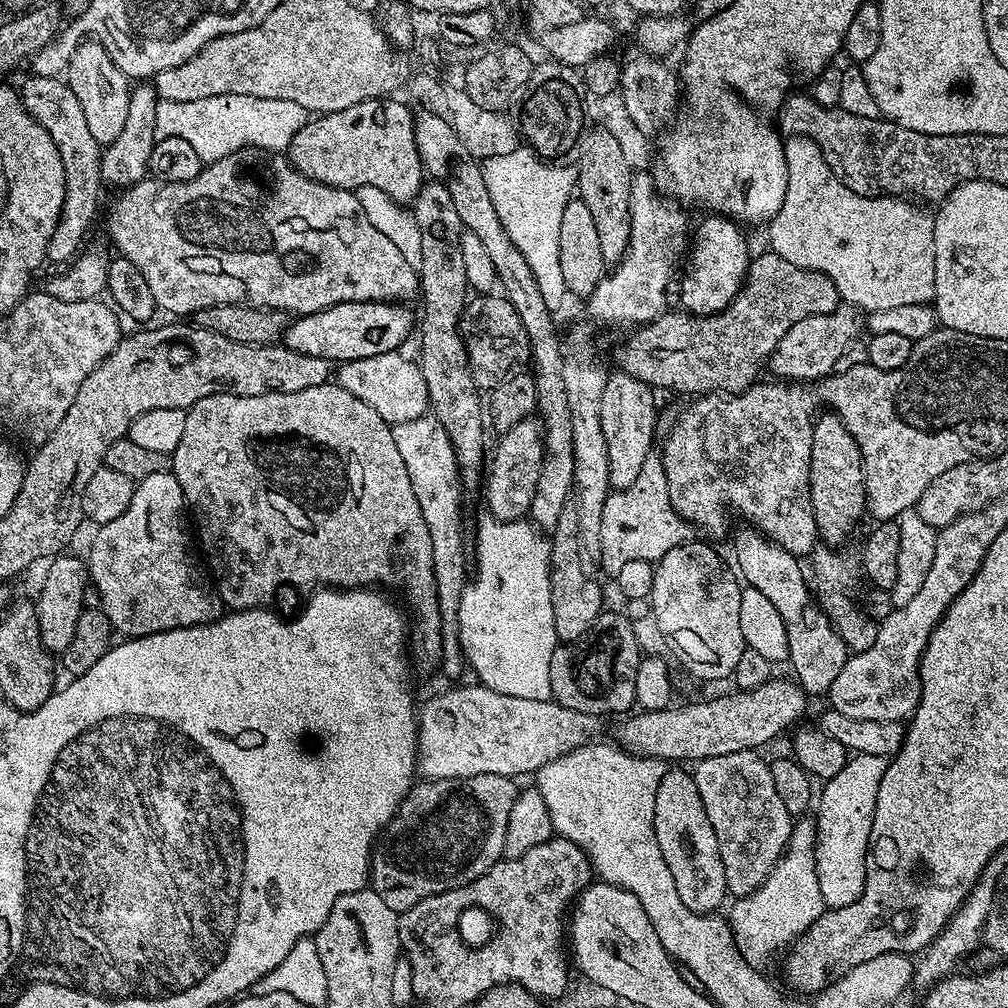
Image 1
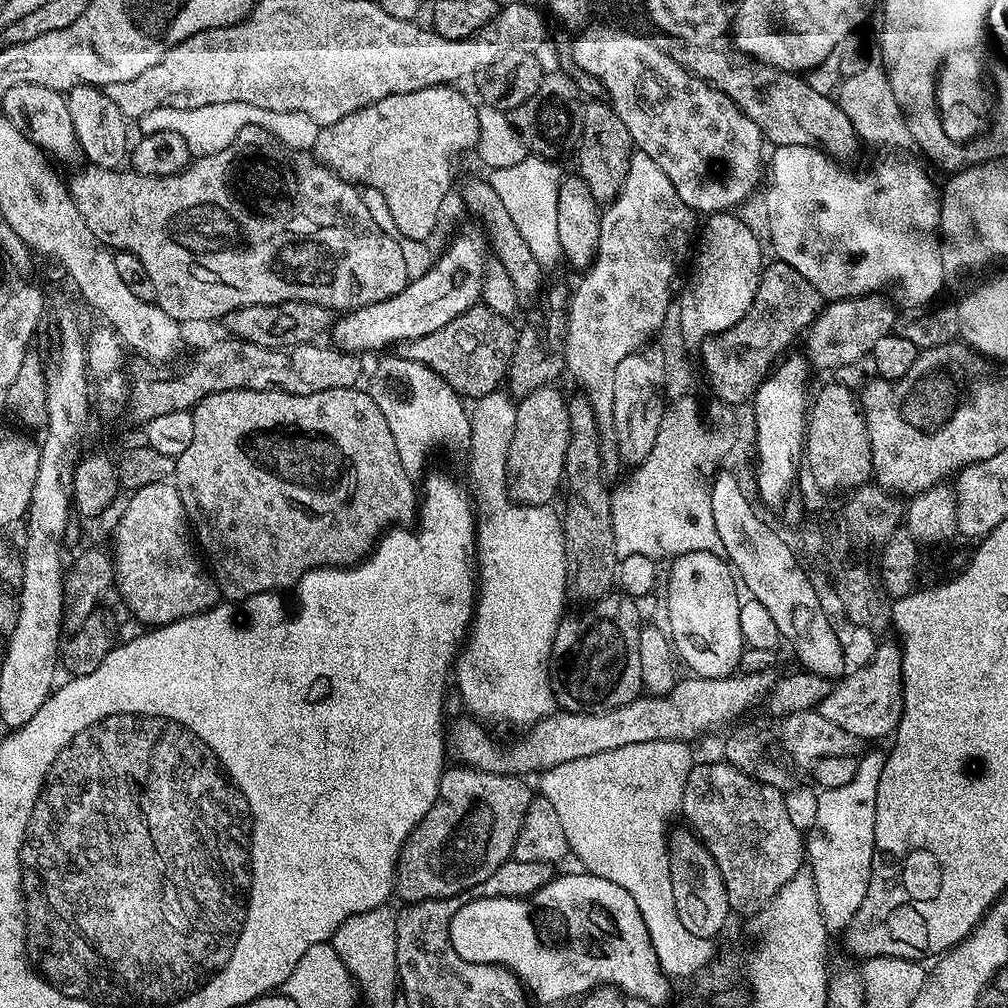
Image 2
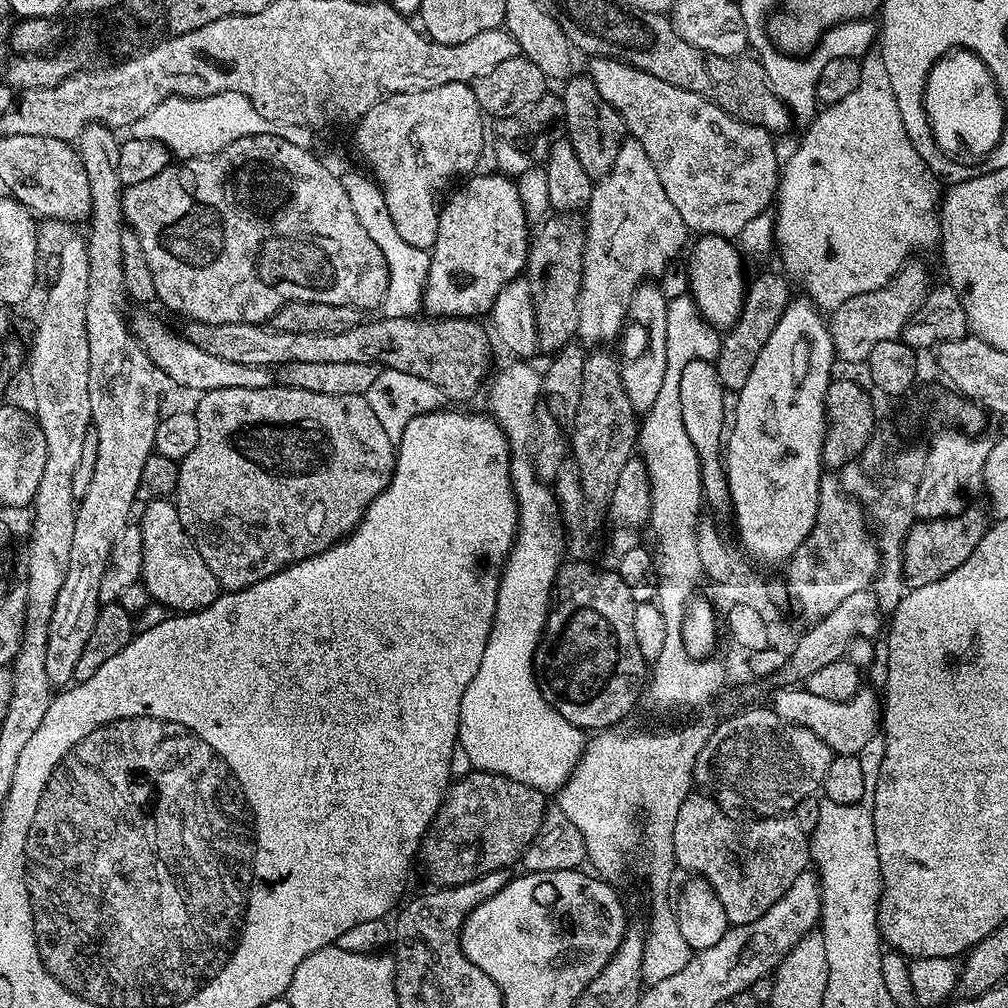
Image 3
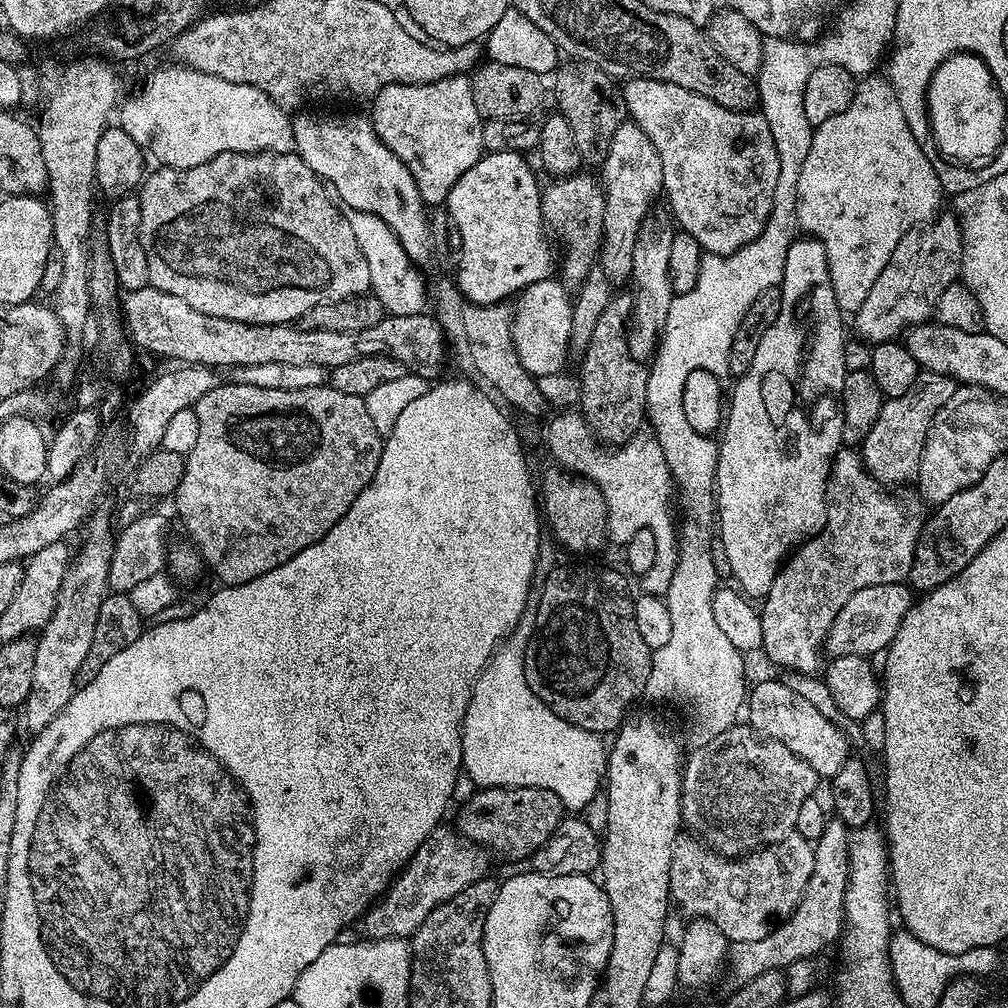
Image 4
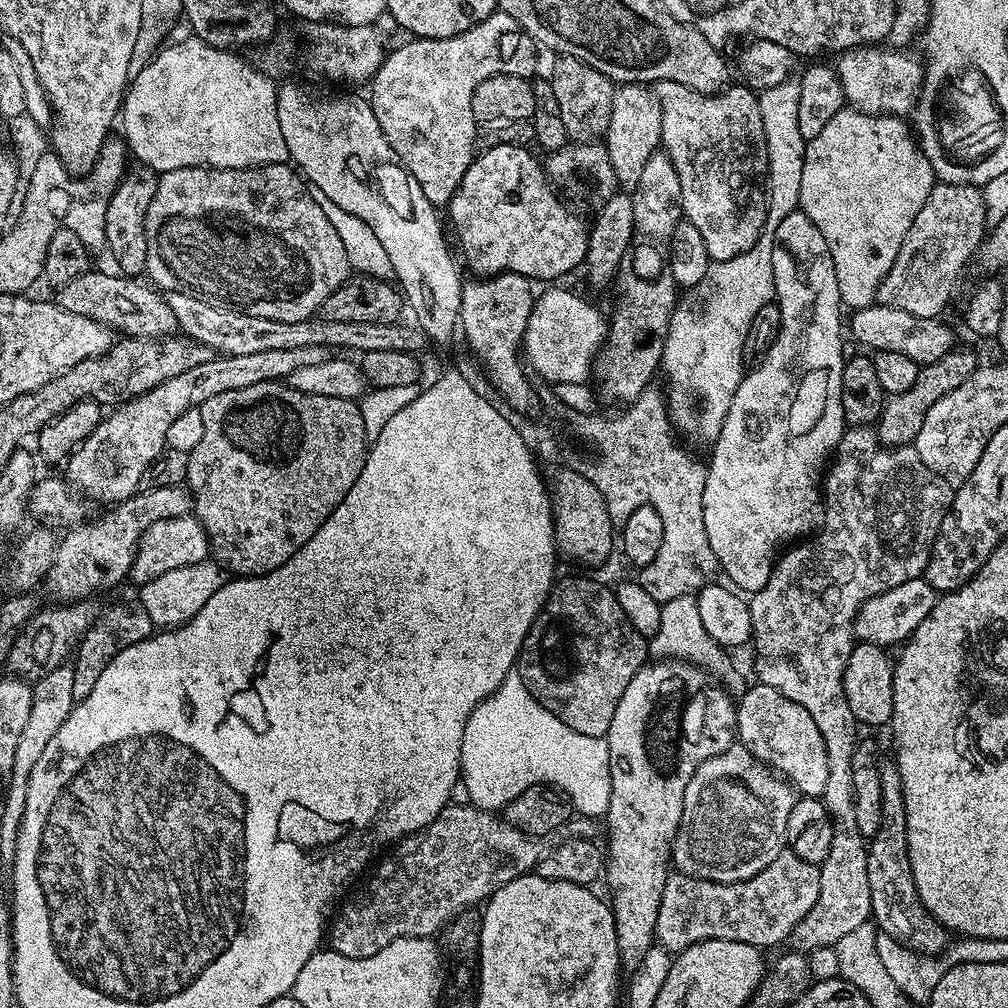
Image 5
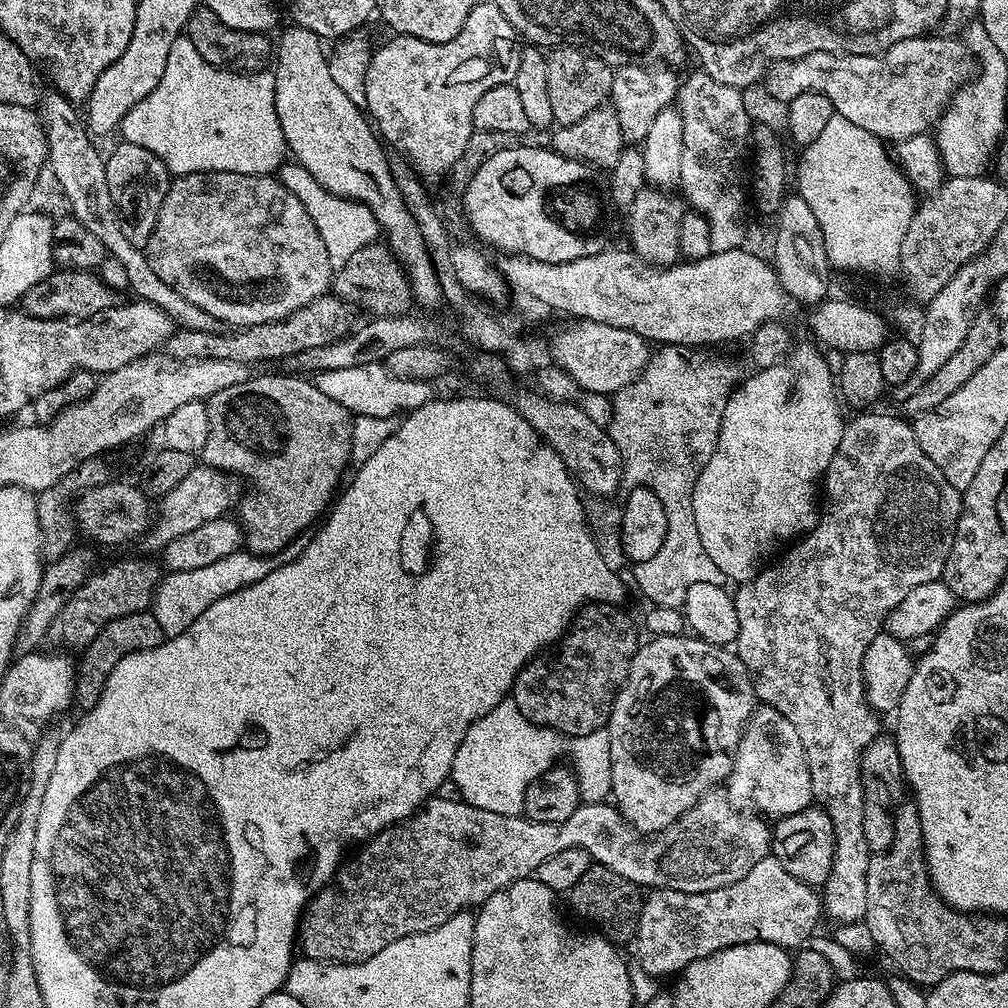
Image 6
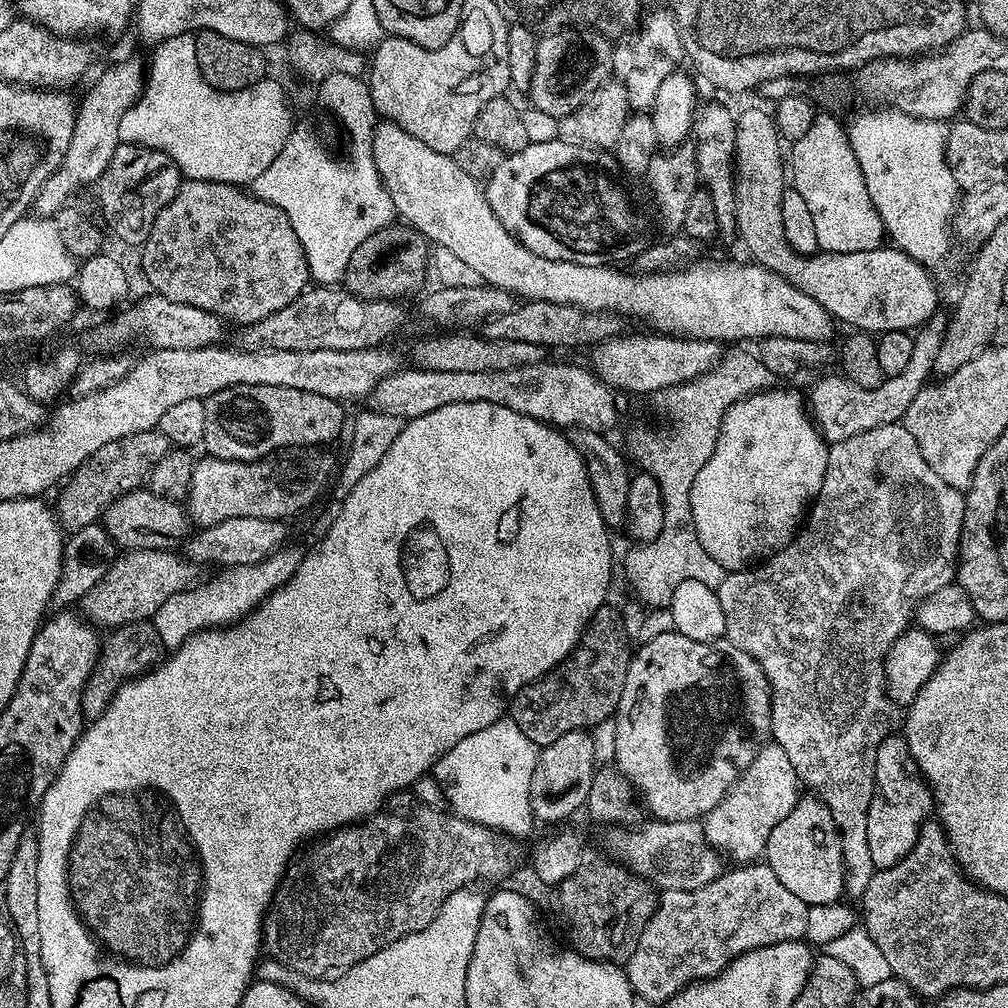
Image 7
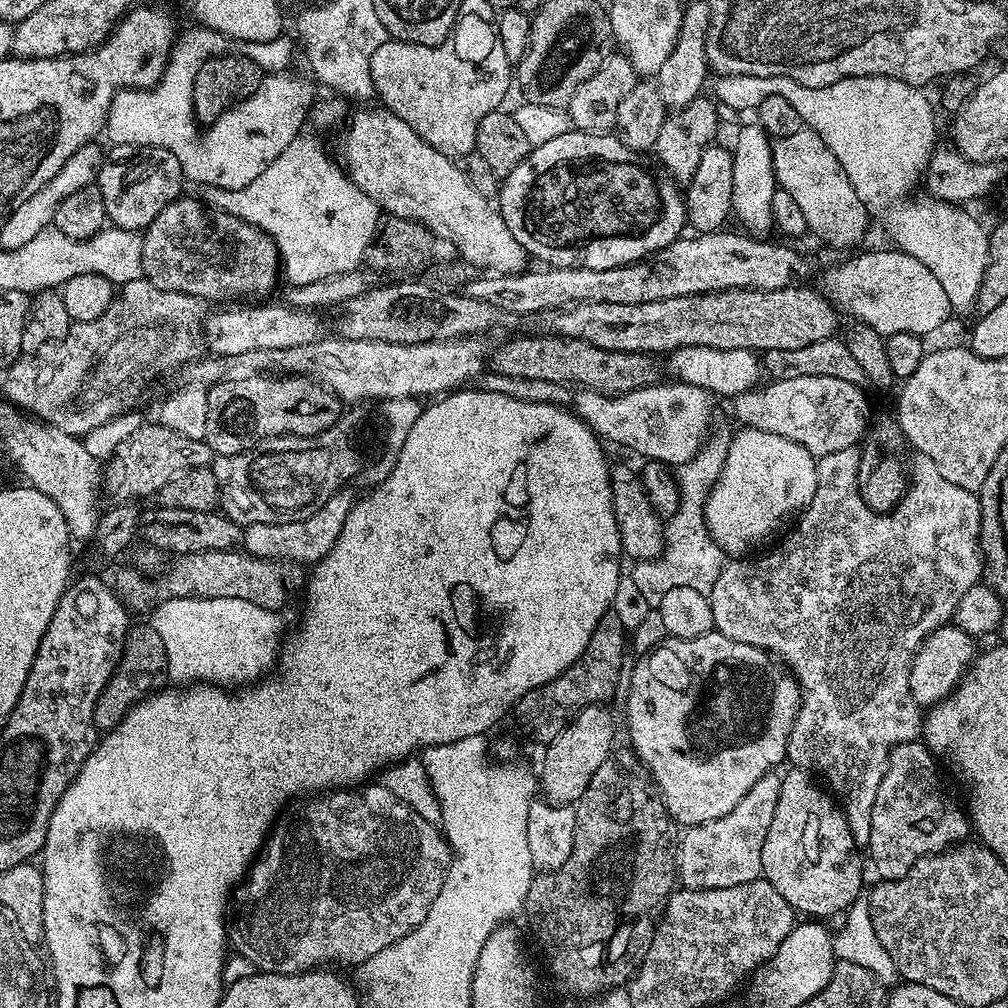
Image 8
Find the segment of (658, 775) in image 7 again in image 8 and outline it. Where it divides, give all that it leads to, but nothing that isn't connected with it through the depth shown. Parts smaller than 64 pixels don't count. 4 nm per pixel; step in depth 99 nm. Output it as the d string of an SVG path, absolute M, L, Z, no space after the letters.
M713 630L689 640L666 638L637 660L632 677L626 680L629 745L648 768L660 790L664 811L675 823L705 824L730 814L758 778L785 763L790 730L800 709L800 685L769 653Z

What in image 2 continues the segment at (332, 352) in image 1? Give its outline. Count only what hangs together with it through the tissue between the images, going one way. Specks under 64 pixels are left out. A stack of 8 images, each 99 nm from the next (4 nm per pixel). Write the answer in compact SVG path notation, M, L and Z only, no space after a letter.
M472 227L462 229L456 240L449 242L448 249L440 257L435 257L431 267L422 275L409 279L407 286L394 294L394 298L345 311L341 315L344 317L341 320L339 317L330 329L331 343L343 352L376 352L391 344L400 346L414 338L434 334L434 330L442 330L446 322L467 316L471 308L481 303L480 291L486 259L485 237L479 227Z

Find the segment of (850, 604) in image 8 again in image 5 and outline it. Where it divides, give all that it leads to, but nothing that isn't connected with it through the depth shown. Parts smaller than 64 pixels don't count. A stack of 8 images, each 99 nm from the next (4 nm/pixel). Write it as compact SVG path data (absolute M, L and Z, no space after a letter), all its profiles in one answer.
M872 426L845 427L822 480L824 527L811 538L789 547L771 565L766 586L751 593L747 601L752 619L750 644L756 647L755 679L766 686L774 686L778 694L807 710L822 734L822 742L826 742L828 773L822 801L832 823L833 840L828 856L819 865L818 902L814 902L810 914L806 914L788 936L787 943L795 951L807 954L818 947L833 947L840 938L868 922L872 915L870 878L866 874L868 840L858 830L854 815L854 782L850 779L852 755L856 753L858 743L858 725L850 710L850 702L846 702L844 671L854 647L858 610L870 598L894 590L894 586L902 586L902 582L923 577L940 523L952 504L953 491L953 485L924 465L915 447L889 448L881 444Z

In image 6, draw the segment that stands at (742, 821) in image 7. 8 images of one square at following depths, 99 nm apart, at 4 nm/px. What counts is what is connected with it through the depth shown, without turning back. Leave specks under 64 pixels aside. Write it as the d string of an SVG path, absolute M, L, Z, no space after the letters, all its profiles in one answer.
M760 706L753 712L740 739L736 759L732 762L726 791L729 801L753 804L764 818L798 814L813 803L810 770L806 766L806 754L798 738L798 730L794 730L778 710Z

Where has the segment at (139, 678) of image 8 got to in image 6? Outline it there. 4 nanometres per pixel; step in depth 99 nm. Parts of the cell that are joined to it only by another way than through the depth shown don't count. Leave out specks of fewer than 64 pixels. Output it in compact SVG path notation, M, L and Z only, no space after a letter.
M151 611L126 614L122 618L114 618L114 622L107 624L91 640L78 656L76 664L76 690L74 693L75 707L80 710L93 708L118 662L126 658L131 652L140 652L143 648L153 648L163 644L166 637L164 631L158 626L158 618Z

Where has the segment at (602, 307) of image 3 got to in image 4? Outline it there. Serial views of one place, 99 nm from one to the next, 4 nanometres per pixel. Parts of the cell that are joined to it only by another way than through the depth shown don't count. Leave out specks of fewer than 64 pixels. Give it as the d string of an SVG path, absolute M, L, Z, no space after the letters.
M626 122L614 130L610 150L602 161L602 183L606 194L606 214L604 215L604 242L598 257L599 267L603 268L612 282L628 280L632 275L631 254L637 236L645 223L644 215L652 204L652 199L661 195L662 158L654 150L654 142L646 138L646 130L637 124Z

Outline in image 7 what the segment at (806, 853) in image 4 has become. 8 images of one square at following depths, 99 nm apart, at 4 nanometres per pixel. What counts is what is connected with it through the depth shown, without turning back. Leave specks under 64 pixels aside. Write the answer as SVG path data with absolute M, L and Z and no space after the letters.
M753 862L743 866L732 866L732 869L721 871L718 878L714 878L714 882L710 882L701 888L694 890L670 890L669 892L661 891L659 893L656 909L650 918L650 922L646 926L646 930L642 930L642 938L638 942L638 946L634 946L634 954L630 954L630 958L626 962L626 971L628 973L628 981L636 996L646 998L646 1002L650 1006L663 1006L667 1000L674 998L687 986L687 984L695 984L697 980L709 980L710 977L716 976L731 960L738 958L744 952L750 950L758 950L762 946L770 946L778 942L786 942L787 940L798 940L805 935L806 932L806 914L809 905L804 904L803 900L798 898L793 891L786 890L778 880L774 870L765 862Z

